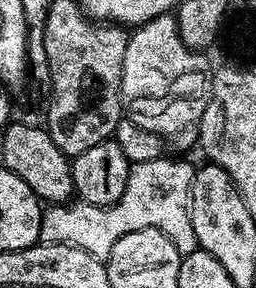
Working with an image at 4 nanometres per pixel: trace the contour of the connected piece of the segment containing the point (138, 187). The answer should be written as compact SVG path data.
M161 158L154 162L138 162L131 165L122 198L118 198L118 202L114 202L109 208L83 202L45 207L40 223L39 243L69 244L78 250L86 250L95 260L104 262L107 261L114 242L118 242L122 234L130 234L143 228L157 228L170 238L170 242L174 242L181 257L197 251L194 226L188 213L188 202L192 199L194 168L184 160L168 159Z

